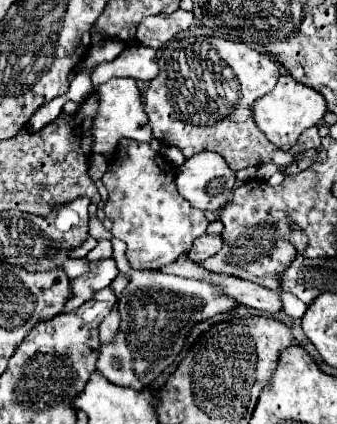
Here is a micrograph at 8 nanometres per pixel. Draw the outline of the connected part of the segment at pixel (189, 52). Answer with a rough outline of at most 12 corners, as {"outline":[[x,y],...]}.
{"outline":[[171,41],[145,93],[153,137],[233,171],[291,165],[251,105],[279,67],[245,43]]}

